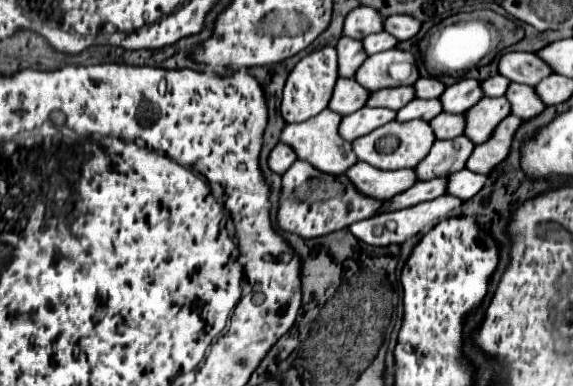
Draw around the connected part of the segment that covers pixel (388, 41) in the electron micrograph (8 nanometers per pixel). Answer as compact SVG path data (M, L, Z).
M387 31L375 33L375 35L367 35L367 37L363 39L365 51L367 51L369 55L379 53L379 51L387 51L387 49L393 49L397 43L399 43L399 41L397 41L393 35L389 35Z

